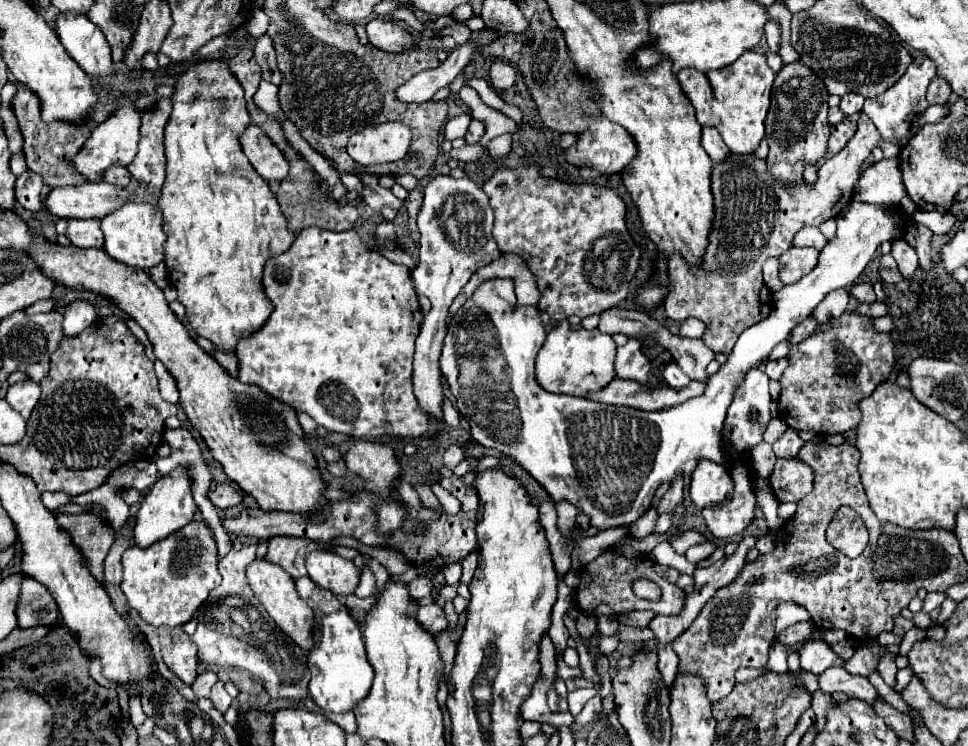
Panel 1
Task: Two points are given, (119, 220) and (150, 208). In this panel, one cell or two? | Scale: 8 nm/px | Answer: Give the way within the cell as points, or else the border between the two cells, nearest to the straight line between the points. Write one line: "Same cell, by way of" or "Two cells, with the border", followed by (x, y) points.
Same cell, by way of (134, 212)

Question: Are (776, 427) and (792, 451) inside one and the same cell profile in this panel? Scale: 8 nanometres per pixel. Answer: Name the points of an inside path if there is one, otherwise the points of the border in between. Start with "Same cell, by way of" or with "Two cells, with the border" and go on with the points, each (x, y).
Two cells, with the border (771, 445), (778, 441), (778, 439), (782, 437), (786, 429), (788, 428)

